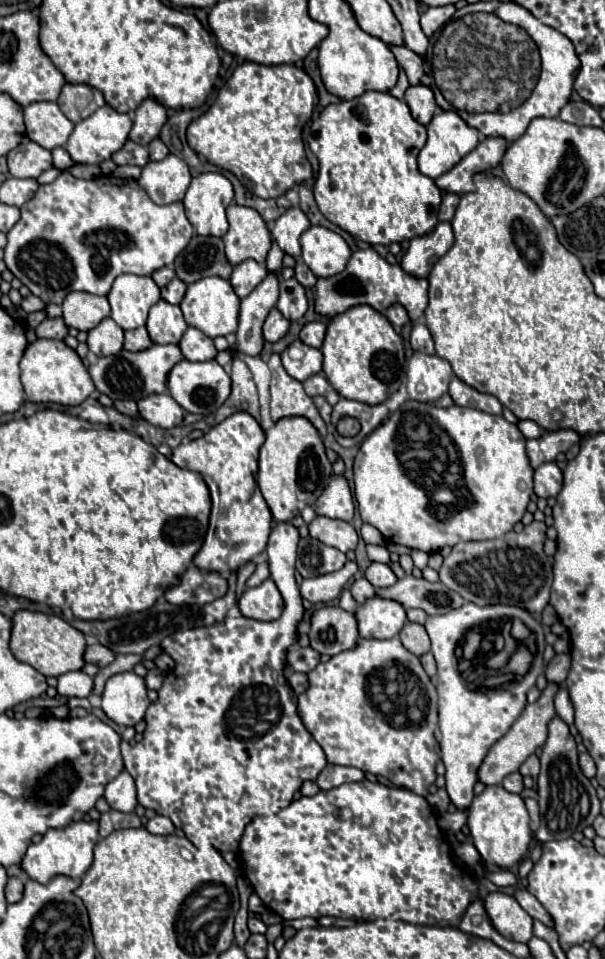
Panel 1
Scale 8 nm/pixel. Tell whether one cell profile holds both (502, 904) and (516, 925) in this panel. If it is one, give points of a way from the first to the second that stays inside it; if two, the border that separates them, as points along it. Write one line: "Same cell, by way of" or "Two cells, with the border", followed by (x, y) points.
Same cell, by way of (508, 923)

